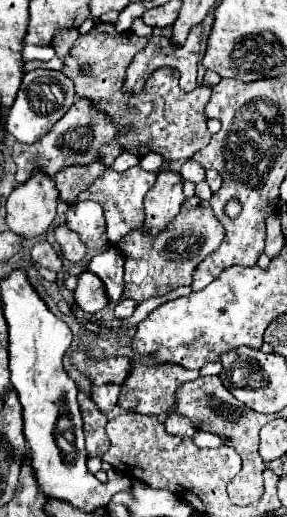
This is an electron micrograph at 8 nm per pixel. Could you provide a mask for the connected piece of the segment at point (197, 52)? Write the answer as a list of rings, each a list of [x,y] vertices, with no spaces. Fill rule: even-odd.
[[[197,24],[191,28],[187,40],[183,46],[175,46],[171,38],[165,38],[165,36],[151,36],[147,46],[133,58],[131,66],[127,68],[127,78],[125,78],[125,86],[121,88],[123,94],[139,94],[147,82],[147,78],[163,68],[163,66],[171,66],[171,68],[177,68],[181,70],[181,88],[191,92],[193,88],[197,88],[197,66],[203,58],[203,52],[201,52],[201,40],[203,40],[203,24]]]

